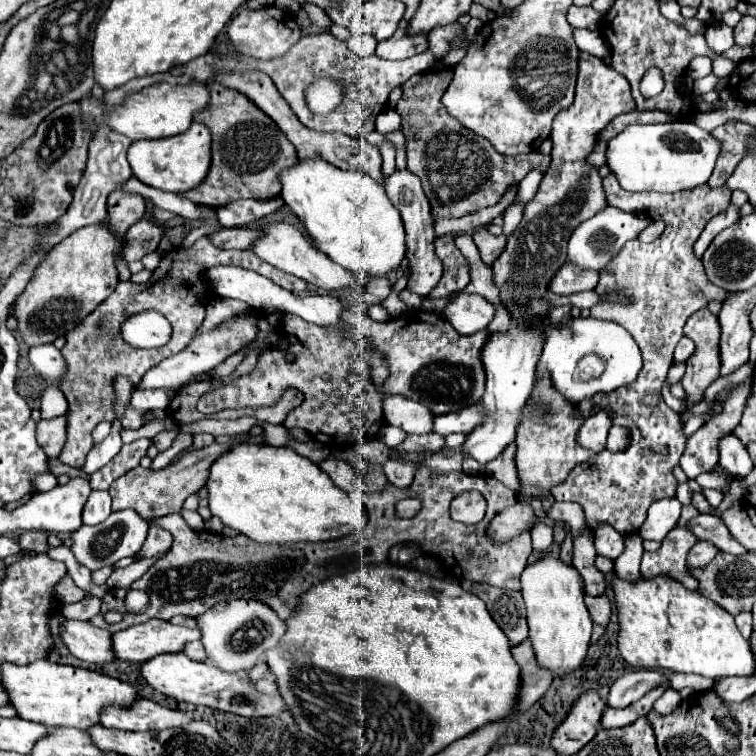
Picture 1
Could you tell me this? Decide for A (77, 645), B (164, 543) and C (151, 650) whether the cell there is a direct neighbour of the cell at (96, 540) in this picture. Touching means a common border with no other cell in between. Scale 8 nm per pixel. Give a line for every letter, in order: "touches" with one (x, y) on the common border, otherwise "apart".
A: apart
B: touches (144, 540)
C: apart

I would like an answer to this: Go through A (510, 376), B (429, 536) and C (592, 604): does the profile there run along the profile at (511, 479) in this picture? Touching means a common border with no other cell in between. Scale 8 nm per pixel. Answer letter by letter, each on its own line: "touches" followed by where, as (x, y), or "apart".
A: touches (500, 453)
B: touches (501, 482)
C: apart

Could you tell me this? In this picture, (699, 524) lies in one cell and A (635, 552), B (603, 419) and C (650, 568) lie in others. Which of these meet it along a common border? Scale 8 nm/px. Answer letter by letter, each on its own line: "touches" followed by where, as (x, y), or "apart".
A: apart
B: apart
C: touches (689, 530)

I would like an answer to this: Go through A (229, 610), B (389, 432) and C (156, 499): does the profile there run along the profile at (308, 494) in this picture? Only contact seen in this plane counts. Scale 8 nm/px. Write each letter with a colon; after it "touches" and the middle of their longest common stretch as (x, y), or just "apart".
A: apart
B: apart
C: touches (214, 462)

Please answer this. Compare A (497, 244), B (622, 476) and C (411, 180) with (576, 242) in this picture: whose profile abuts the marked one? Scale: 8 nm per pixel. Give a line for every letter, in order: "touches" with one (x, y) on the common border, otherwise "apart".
A: apart
B: touches (617, 254)
C: apart

